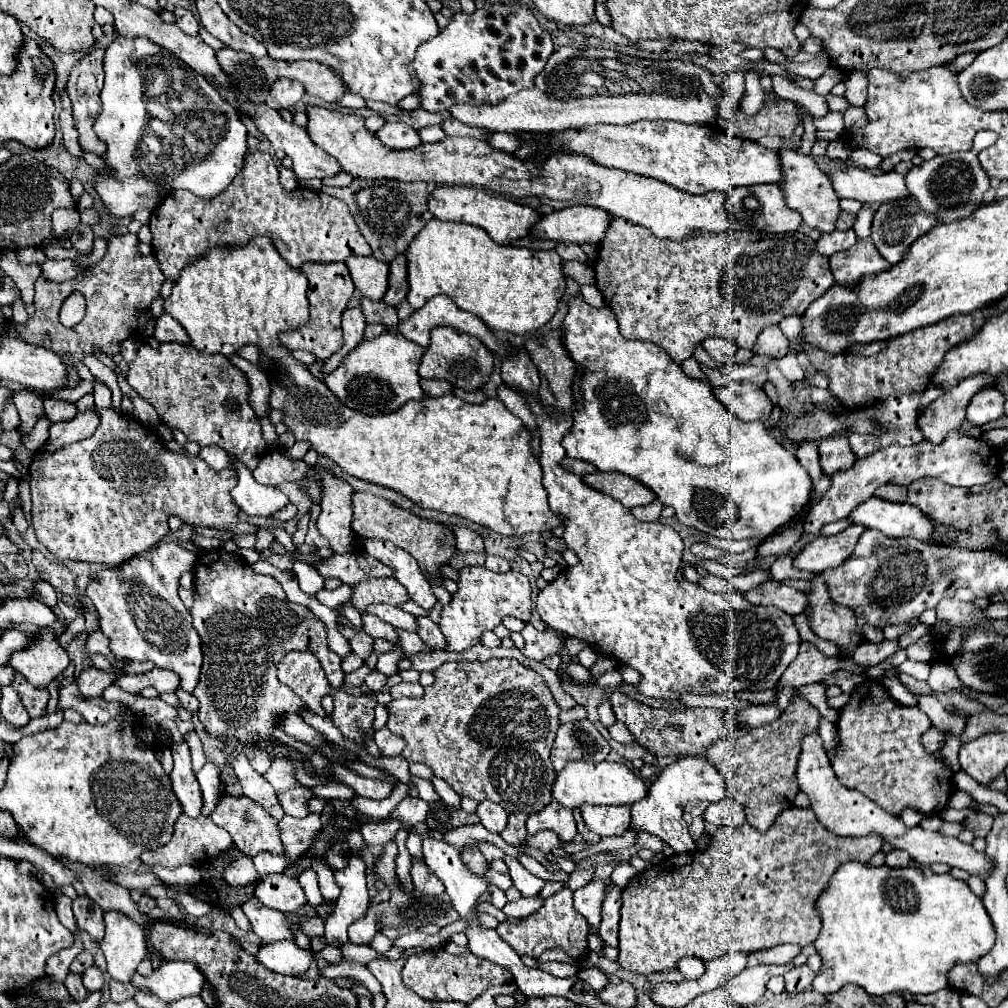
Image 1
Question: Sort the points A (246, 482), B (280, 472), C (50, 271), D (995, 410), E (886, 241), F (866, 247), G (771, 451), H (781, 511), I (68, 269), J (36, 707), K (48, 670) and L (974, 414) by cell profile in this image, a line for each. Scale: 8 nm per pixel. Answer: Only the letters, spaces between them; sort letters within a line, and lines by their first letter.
A
B
C I
D L
E
F
G H
J
K

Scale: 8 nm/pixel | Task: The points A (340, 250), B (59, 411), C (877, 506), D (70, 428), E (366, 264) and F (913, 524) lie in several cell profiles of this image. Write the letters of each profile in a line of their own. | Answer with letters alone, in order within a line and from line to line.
A
B
C F
D
E

